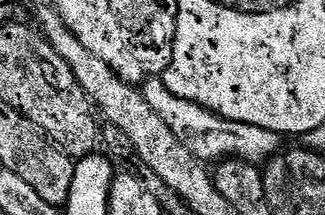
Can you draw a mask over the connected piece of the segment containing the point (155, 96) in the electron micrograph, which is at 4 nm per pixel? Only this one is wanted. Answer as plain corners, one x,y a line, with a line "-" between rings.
160,77
148,78
141,86
147,98
155,103
157,113
163,115
166,126
173,128
173,136
193,152
204,164
215,164
224,158
240,158
246,162
262,163
276,153
273,135
265,128
257,128
253,124
241,124
237,120
225,120
189,100
181,100
181,96
173,96
163,88

